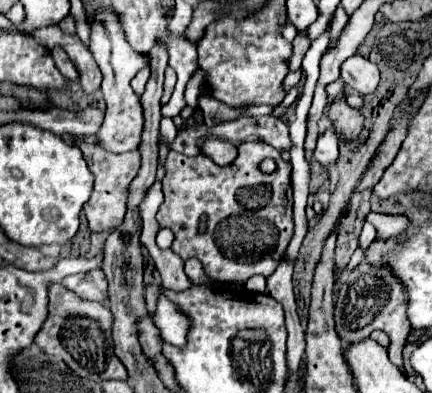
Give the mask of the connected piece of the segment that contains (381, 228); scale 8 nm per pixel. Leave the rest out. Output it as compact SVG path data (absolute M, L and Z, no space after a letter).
M370 212L366 216L366 220L370 224L374 224L376 228L376 240L386 240L388 236L400 236L400 232L404 232L404 228L408 228L408 220L404 220L404 216L394 216L394 214L374 214Z

